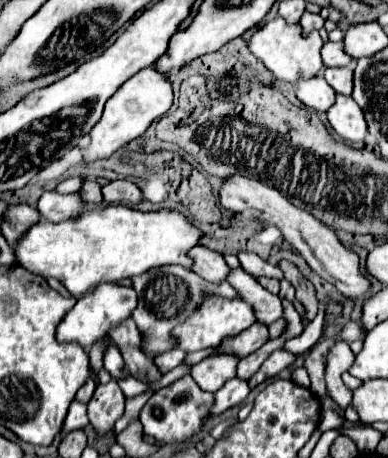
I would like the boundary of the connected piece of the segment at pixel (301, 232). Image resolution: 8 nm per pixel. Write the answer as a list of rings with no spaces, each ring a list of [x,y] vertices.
[[[232,175],[232,177],[222,181],[222,187],[220,187],[218,195],[220,195],[220,205],[224,209],[234,211],[234,213],[246,213],[246,215],[252,215],[252,217],[260,219],[262,223],[276,225],[282,231],[282,235],[302,253],[306,263],[322,279],[332,283],[346,299],[354,301],[356,297],[362,297],[370,291],[372,285],[370,285],[368,277],[364,277],[362,271],[360,271],[358,255],[350,247],[346,247],[326,223],[322,223],[314,215],[306,213],[304,209],[292,205],[288,201],[288,197],[282,195],[282,191],[278,191],[276,187],[268,187],[268,185],[264,185],[264,183],[260,183],[258,179],[252,179],[252,177]]]

